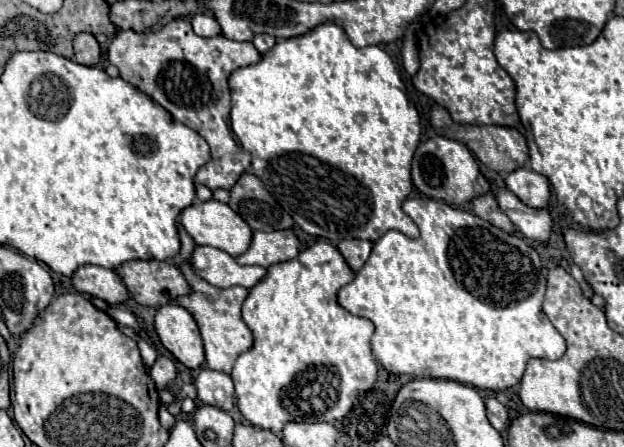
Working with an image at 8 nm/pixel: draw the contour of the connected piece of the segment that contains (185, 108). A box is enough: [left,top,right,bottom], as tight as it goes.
[108,19,260,189]

